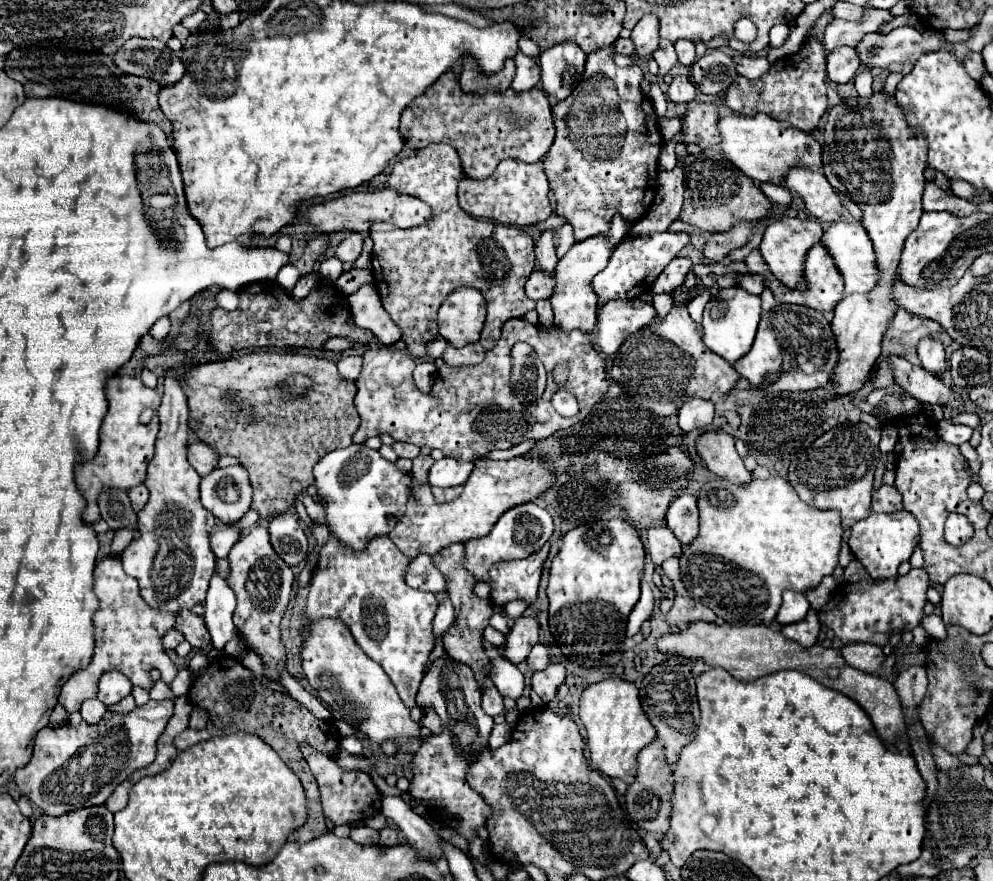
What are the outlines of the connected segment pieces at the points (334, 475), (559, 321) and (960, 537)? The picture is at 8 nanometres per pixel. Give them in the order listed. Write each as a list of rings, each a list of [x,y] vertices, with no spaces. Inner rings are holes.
[[[351,444],[321,458],[315,468],[315,488],[325,510],[325,526],[343,546],[361,552],[375,536],[389,534],[405,516],[411,476],[365,444]]]
[[[613,216],[611,218],[611,228],[609,234],[599,234],[593,238],[585,238],[581,242],[575,242],[569,252],[559,260],[555,268],[555,294],[551,296],[553,312],[555,312],[555,326],[571,332],[571,330],[583,330],[583,332],[593,332],[595,322],[597,322],[597,294],[593,292],[591,280],[595,274],[599,274],[619,242],[627,238],[631,230],[631,224],[623,216]]]
[[[951,514],[945,524],[945,540],[953,546],[965,544],[973,536],[973,526],[961,514]]]

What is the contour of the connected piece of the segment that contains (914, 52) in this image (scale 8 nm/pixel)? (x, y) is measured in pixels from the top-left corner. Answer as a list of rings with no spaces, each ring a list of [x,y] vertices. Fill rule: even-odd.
[[[903,26],[889,34],[867,34],[857,44],[857,54],[863,66],[869,68],[887,68],[889,64],[903,64],[907,58],[913,62],[919,60],[925,52],[935,52],[937,48],[945,46],[947,40],[933,30],[925,30],[919,34],[919,30]]]

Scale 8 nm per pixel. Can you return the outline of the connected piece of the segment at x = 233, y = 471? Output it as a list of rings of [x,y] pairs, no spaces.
[[[243,466],[217,468],[201,480],[203,506],[227,526],[235,526],[253,502],[253,488]]]

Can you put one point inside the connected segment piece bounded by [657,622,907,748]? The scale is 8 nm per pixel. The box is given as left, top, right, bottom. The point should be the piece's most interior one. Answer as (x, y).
(747, 651)

